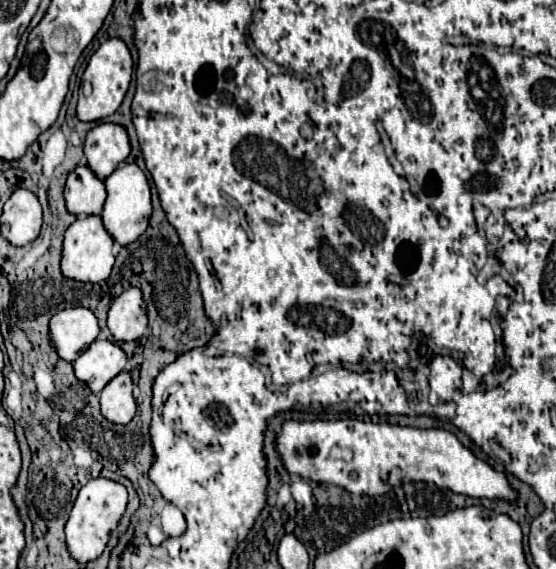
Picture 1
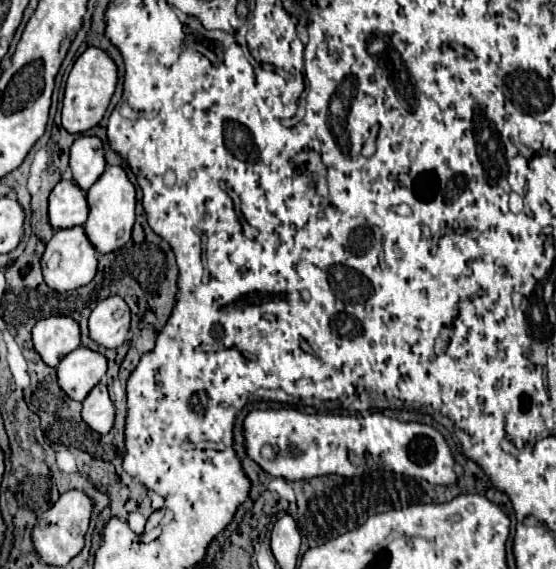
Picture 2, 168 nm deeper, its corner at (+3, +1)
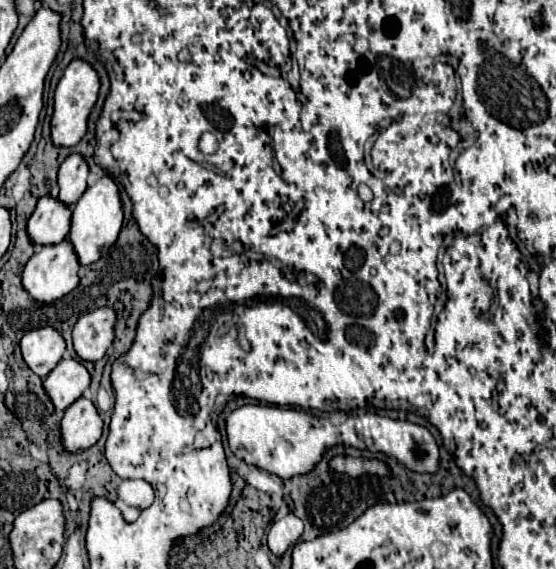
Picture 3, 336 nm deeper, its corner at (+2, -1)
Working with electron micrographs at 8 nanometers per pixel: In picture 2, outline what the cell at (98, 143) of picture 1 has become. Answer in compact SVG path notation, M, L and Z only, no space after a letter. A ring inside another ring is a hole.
M79 136L71 146L69 170L73 174L75 184L85 192L95 184L95 180L105 170L105 158L101 140L97 136Z

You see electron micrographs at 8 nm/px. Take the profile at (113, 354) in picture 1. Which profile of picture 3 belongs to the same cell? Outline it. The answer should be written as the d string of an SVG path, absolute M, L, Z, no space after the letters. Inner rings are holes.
M68 358L58 362L58 366L46 376L44 388L52 398L56 410L64 412L88 390L90 382L92 376L86 370L86 366L76 358Z

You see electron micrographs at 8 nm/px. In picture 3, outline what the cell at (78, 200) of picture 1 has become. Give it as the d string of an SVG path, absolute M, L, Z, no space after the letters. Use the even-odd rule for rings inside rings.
M44 196L28 220L28 236L34 244L58 244L68 236L70 226L72 208L56 196Z

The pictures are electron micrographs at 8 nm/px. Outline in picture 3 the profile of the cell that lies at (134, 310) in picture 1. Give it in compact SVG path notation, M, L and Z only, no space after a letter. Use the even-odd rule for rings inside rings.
M98 308L90 314L84 314L72 330L72 340L78 356L90 362L104 358L114 338L116 312L112 308Z

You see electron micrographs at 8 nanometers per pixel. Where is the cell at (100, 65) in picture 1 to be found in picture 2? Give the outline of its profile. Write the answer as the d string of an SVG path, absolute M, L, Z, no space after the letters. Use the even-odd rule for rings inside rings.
M87 48L73 64L67 84L65 84L65 94L63 94L63 108L61 108L61 126L69 134L81 134L97 126L107 112L109 100L115 92L117 86L117 66L115 62L99 48Z

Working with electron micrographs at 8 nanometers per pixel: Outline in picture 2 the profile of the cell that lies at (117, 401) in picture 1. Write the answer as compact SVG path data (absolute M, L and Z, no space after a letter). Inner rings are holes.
M97 384L81 404L83 404L81 408L83 422L97 434L107 434L113 426L113 416L115 416L113 404L107 394L107 386Z

